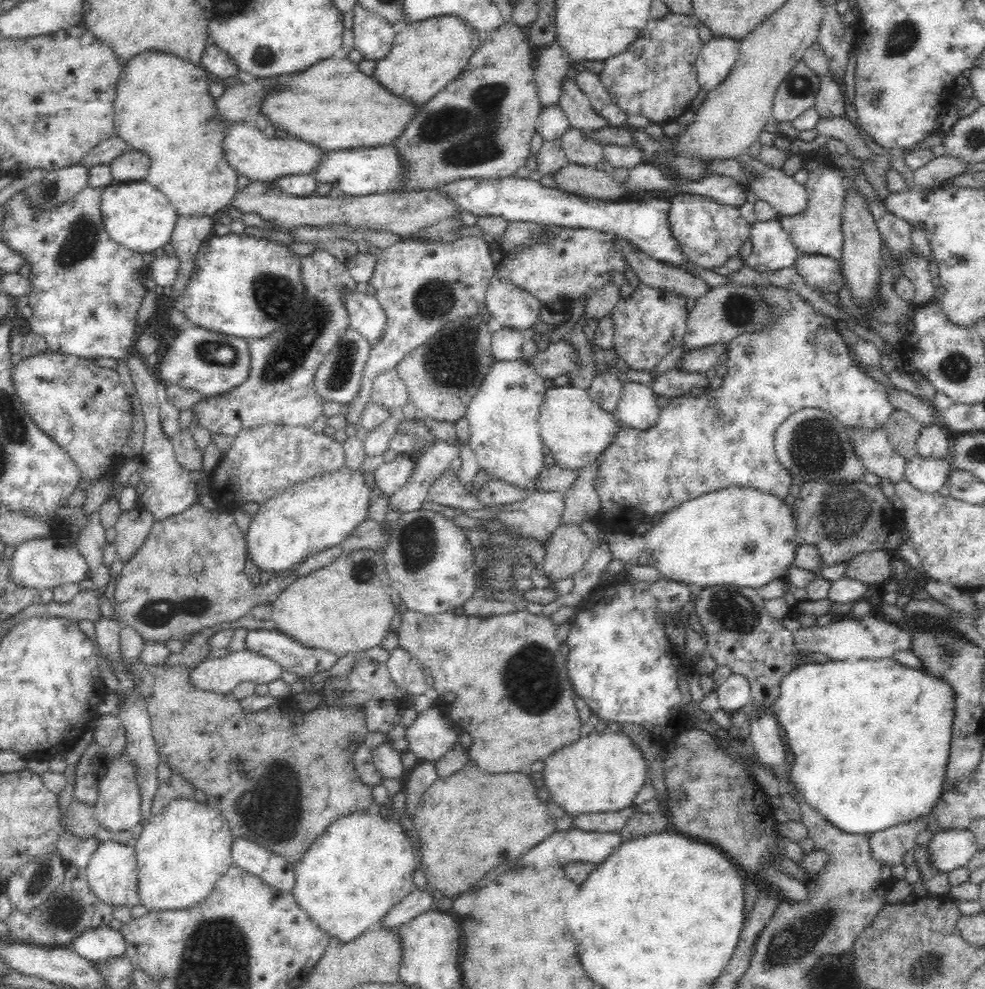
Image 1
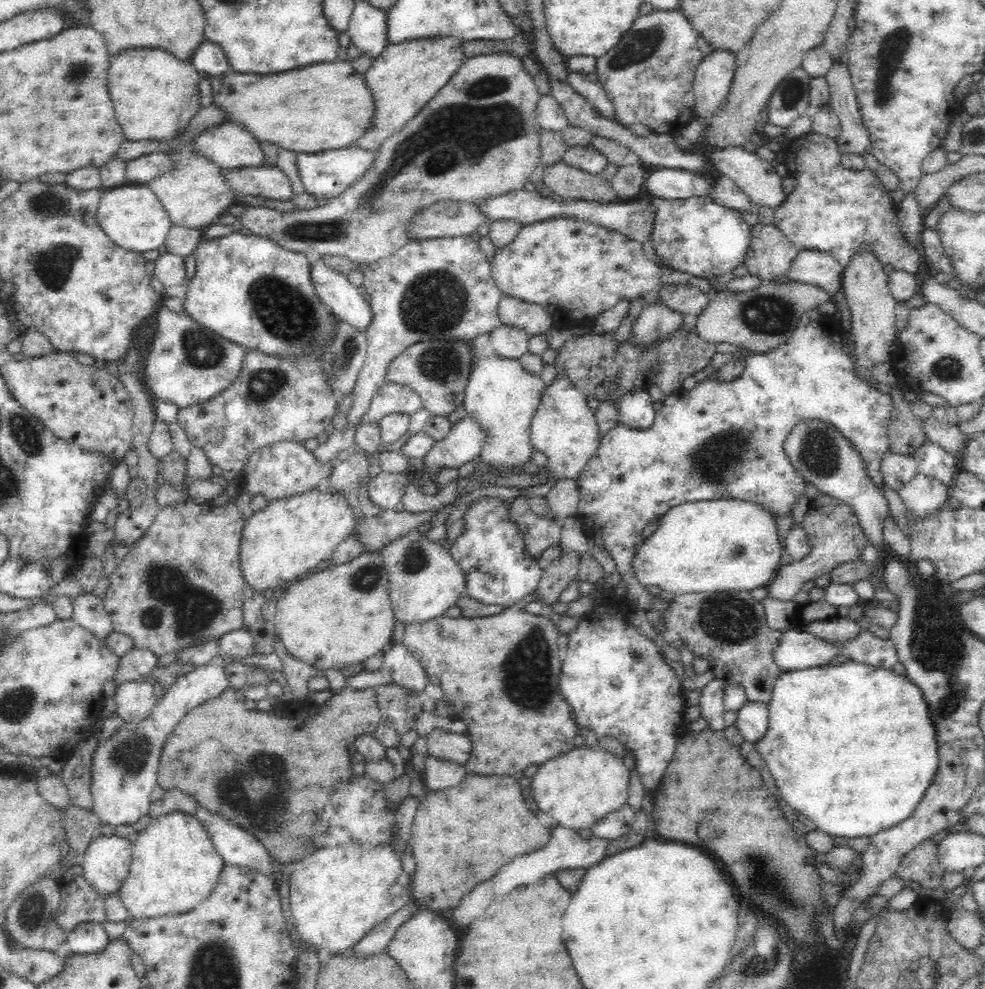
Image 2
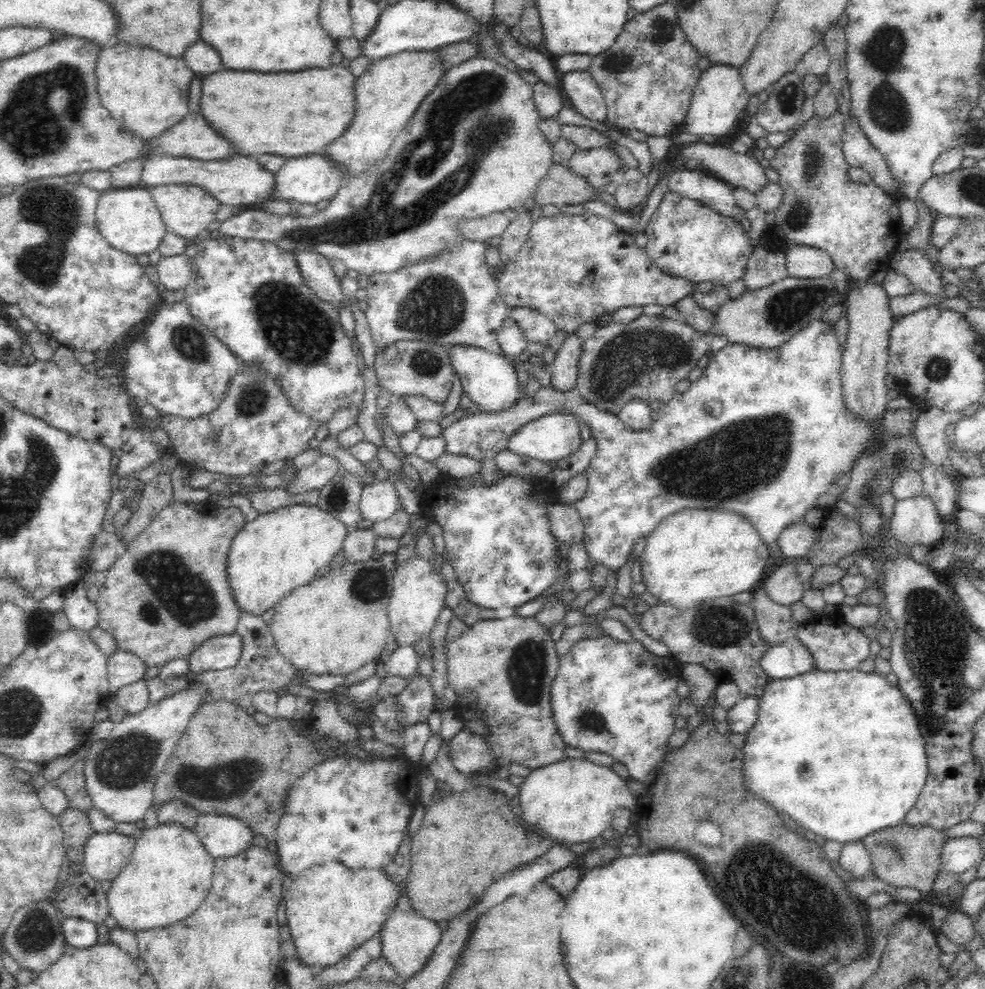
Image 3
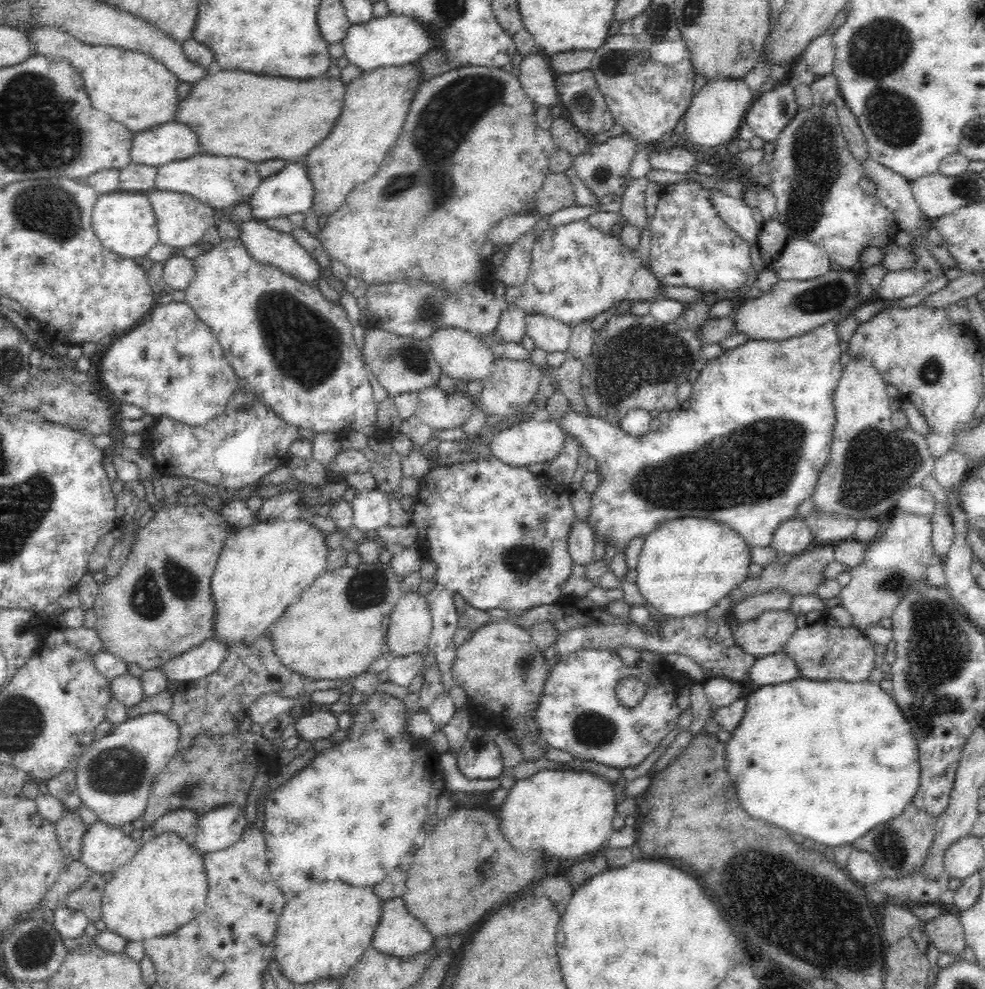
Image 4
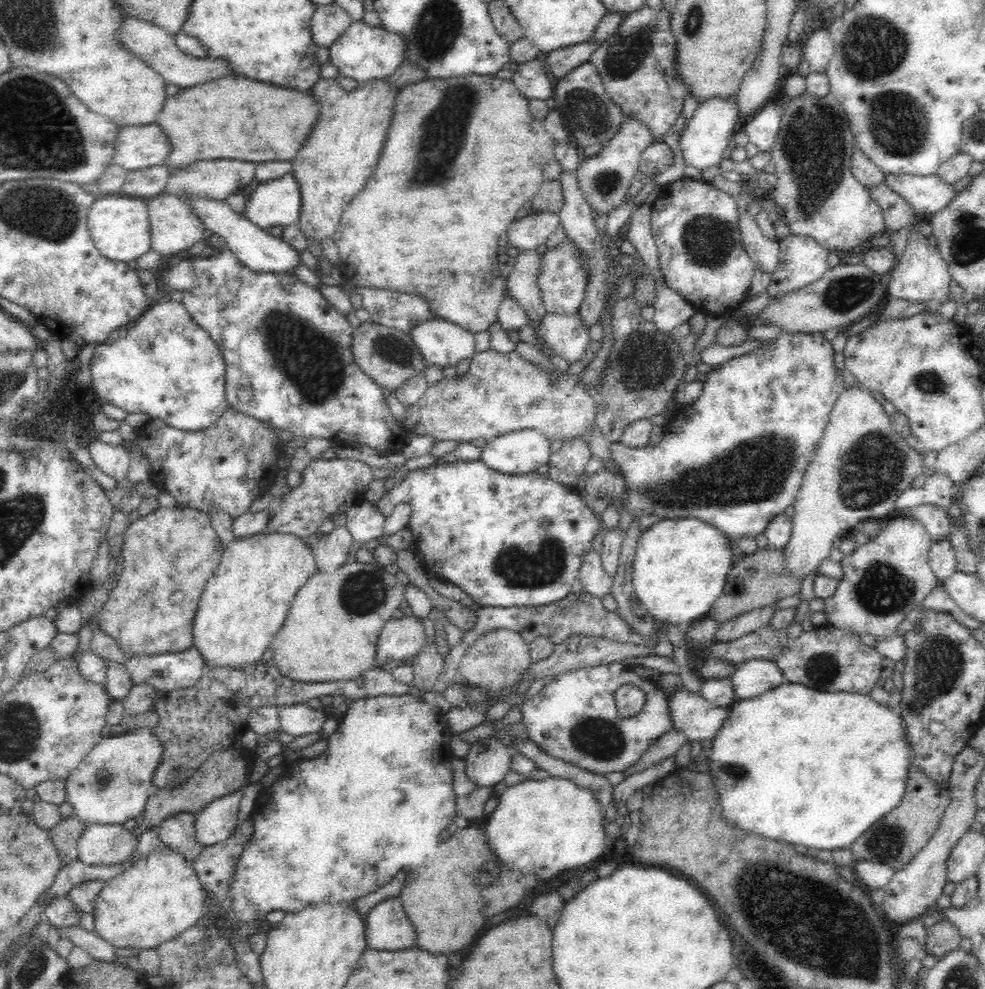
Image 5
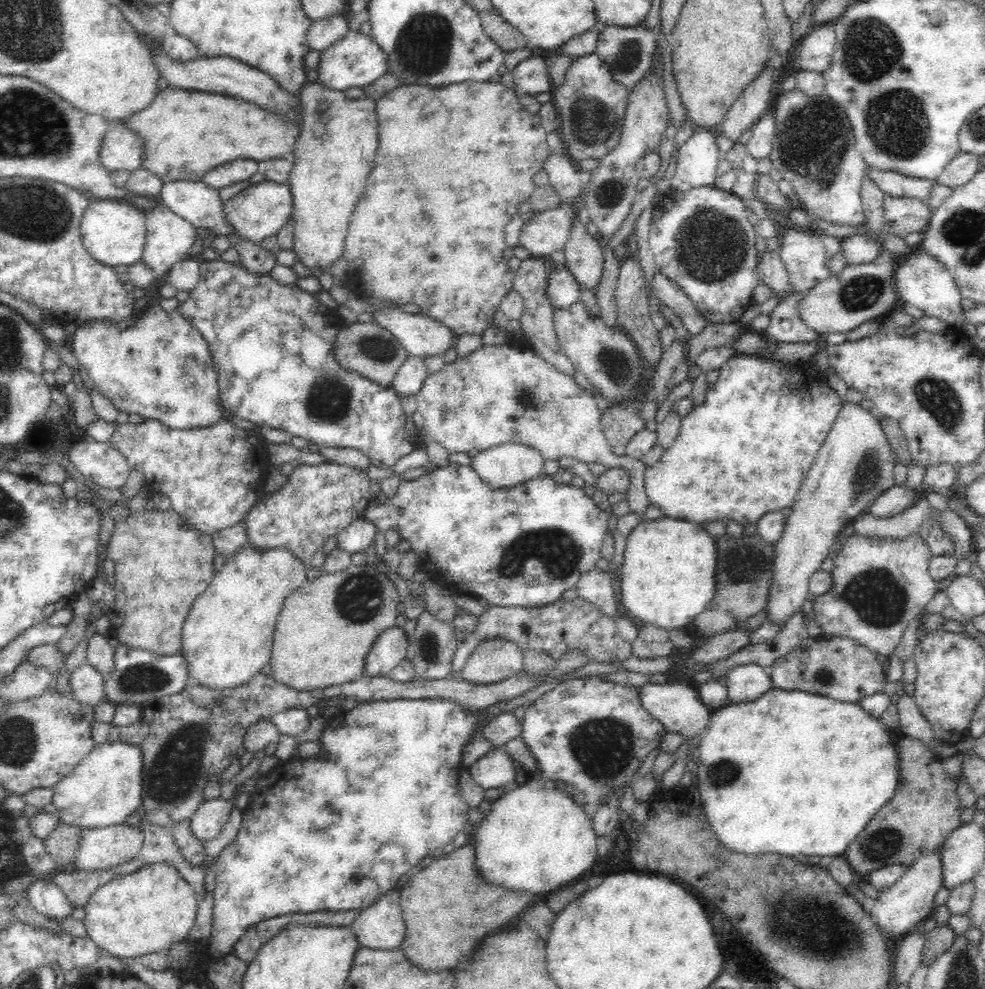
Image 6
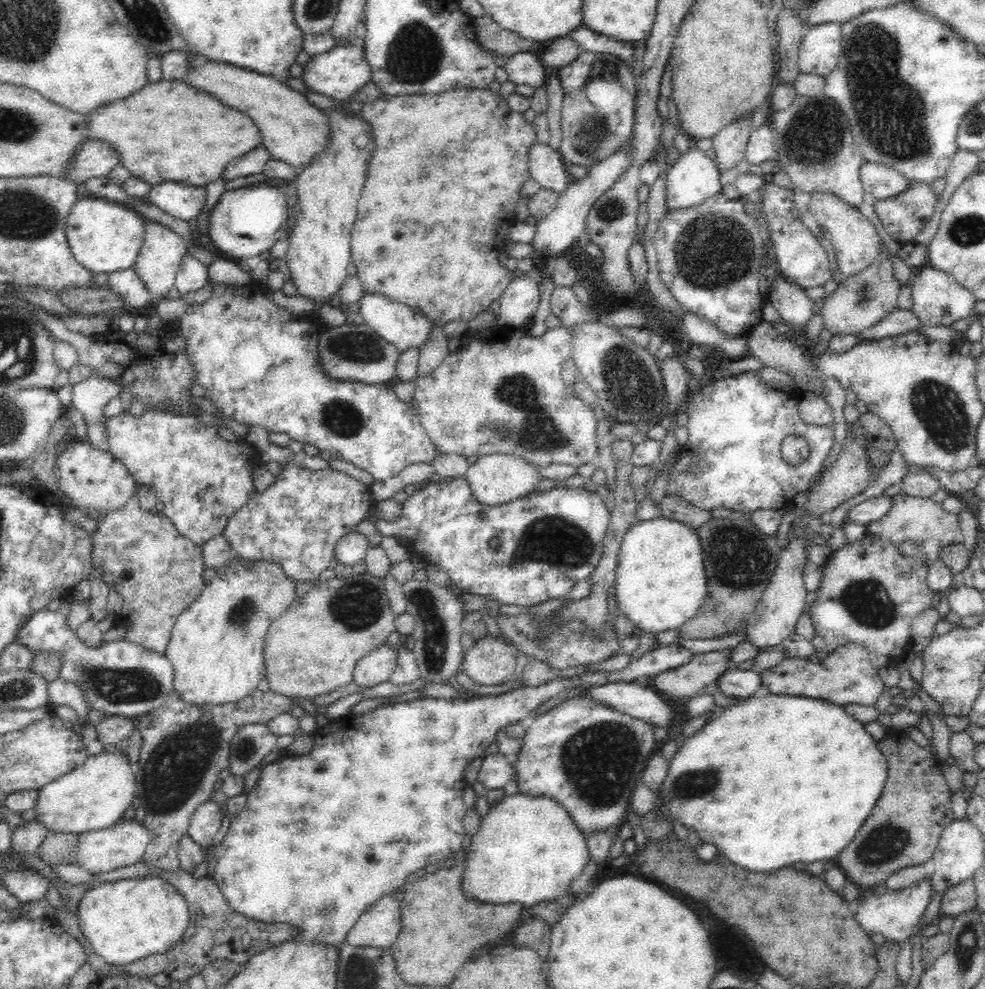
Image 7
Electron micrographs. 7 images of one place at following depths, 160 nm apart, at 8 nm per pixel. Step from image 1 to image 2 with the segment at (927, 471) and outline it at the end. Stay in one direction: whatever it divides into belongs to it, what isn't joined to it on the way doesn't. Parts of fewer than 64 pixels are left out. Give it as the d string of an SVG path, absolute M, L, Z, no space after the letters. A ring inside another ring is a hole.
M918 473L897 493L914 517L922 517L931 515L946 503L950 498L948 492L949 489L940 483L940 479Z

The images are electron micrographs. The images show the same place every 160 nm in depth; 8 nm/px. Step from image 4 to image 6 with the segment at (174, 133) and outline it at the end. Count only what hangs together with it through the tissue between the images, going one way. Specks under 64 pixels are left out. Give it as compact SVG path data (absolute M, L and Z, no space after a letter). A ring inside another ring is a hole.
M115 124L110 126L104 134L99 160L108 172L126 169L130 172L140 168L143 141L134 131Z

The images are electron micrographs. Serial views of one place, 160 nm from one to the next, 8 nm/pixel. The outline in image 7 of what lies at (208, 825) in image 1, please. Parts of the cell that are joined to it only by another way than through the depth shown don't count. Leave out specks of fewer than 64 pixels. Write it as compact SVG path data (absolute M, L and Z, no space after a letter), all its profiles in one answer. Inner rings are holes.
M156 875L101 883L76 902L80 931L110 965L130 964L145 956L165 954L182 937L189 924L188 903L178 889Z

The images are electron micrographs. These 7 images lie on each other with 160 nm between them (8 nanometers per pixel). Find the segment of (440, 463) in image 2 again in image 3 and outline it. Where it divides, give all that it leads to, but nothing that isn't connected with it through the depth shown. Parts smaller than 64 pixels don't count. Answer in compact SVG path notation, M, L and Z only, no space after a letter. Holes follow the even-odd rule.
M811 320L806 328L798 331L794 336L790 337L788 342L780 344L774 348L754 348L744 344L728 343L722 349L713 353L708 360L708 365L702 370L702 375L695 382L691 382L688 390L684 393L674 393L674 396L666 403L660 406L662 411L661 417L652 421L650 426L642 430L635 431L629 429L619 419L618 415L610 412L598 410L593 404L587 403L578 394L576 388L569 392L561 392L555 390L553 387L544 388L541 386L534 396L530 398L522 397L517 400L514 406L506 408L501 412L469 414L460 418L458 421L450 424L443 430L443 437L446 439L447 452L450 454L458 454L460 456L468 456L476 460L484 458L492 459L497 452L506 449L506 442L508 438L514 434L523 424L536 420L538 417L546 416L550 412L570 412L576 420L578 426L587 426L591 431L592 439L596 439L597 452L591 463L583 472L587 479L587 491L583 494L580 500L573 503L574 508L579 512L583 522L583 532L585 532L583 543L588 553L589 561L594 565L602 564L610 571L618 571L629 562L630 552L634 542L640 537L647 537L652 532L658 523L663 518L680 512L682 509L697 508L697 509L726 509L726 511L734 511L740 515L746 516L750 523L757 528L760 539L766 544L773 545L778 536L781 535L782 530L788 527L789 524L802 521L803 516L807 510L816 507L816 500L820 494L833 491L834 484L840 480L843 475L848 473L850 466L854 464L854 460L862 455L870 447L878 446L874 441L876 438L876 429L874 424L868 423L866 419L856 417L854 413L850 413L846 409L844 399L842 399L842 388L840 384L840 370L842 369L843 352L840 351L840 343L834 331L834 325L823 322L821 320Z

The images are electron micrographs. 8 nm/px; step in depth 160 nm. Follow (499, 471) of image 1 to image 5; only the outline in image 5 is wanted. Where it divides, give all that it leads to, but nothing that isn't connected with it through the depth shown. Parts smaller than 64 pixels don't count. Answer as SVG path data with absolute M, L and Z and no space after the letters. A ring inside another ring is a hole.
M444 319L422 320L410 328L408 335L426 365L443 369L457 365L461 360L472 359L476 354L474 333Z

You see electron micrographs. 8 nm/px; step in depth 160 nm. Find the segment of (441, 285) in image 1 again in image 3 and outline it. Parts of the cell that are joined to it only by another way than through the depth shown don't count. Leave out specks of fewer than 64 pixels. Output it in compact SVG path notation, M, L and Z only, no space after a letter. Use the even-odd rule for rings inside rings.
M464 239L453 248L452 254L442 254L429 259L416 261L391 273L374 273L368 277L366 285L366 301L368 307L364 310L372 331L372 338L378 350L398 340L420 339L441 346L467 345L480 347L508 358L497 339L497 330L508 316L508 308L490 274L486 264L486 249L488 244L476 240ZM320 455L314 464L298 472L294 476L294 482L288 488L284 488L284 491L288 489L286 492L288 495L296 496L302 492L320 490L338 474L339 467L340 463L336 461L336 458Z

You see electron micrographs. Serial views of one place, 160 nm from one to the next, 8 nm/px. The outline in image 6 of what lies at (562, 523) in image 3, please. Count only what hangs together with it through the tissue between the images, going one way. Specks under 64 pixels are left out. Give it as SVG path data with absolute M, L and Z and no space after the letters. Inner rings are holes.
M597 568L590 570L580 578L575 589L578 592L578 598L590 602L610 619L614 620L621 616L615 602L610 573L600 572Z

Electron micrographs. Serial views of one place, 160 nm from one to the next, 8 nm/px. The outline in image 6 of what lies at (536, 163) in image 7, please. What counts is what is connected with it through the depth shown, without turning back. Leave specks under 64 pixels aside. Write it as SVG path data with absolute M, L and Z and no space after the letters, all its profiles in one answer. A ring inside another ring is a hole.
M551 153L542 166L548 175L548 184L559 194L562 202L576 202L580 184L586 174L580 170L568 155Z

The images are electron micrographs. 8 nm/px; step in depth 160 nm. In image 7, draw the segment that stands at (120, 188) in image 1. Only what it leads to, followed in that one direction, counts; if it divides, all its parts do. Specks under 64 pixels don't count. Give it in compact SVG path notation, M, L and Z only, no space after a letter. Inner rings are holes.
M80 198L72 204L65 225L66 241L74 259L91 273L126 270L134 266L144 242L146 224L139 213L126 205L104 198Z

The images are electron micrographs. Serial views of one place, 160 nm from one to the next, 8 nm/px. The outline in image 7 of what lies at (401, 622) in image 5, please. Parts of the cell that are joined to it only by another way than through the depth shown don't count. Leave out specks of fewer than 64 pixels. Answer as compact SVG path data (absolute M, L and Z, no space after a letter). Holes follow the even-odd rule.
M384 643L366 653L366 656L356 663L352 681L362 688L372 688L388 681L396 666L396 650L397 646L390 648Z

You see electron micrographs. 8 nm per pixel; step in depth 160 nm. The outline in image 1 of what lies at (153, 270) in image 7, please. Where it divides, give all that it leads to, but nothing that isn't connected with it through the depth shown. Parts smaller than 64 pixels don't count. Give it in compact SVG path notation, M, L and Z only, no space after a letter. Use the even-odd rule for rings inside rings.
M147 51L137 54L126 64L120 82L118 82L117 96L114 102L115 116L114 116L114 135L124 140L128 148L134 151L144 152L150 159L150 164L145 176L146 182L154 185L158 190L162 191L169 199L170 203L177 209L179 216L220 216L230 207L231 198L236 194L238 188L239 174L236 169L229 164L225 152L225 141L228 130L234 126L234 123L225 120L219 110L217 109L217 100L212 96L209 86L212 84L213 78L210 76L208 70L201 65L195 65L190 61L186 61L179 56L173 54L166 54L160 51Z

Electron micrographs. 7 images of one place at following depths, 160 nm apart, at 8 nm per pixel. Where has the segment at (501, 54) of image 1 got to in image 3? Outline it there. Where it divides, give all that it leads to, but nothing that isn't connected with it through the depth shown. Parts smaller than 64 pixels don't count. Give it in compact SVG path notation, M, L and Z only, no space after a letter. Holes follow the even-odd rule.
M482 57L469 58L462 64L457 64L449 68L444 74L445 76L442 76L439 84L422 100L417 112L412 116L408 125L396 137L396 140L394 140L394 143L388 150L387 156L376 162L365 173L356 175L346 181L345 185L343 187L341 186L338 192L329 199L326 210L322 210L322 212L318 211L314 216L310 216L310 218L302 218L302 216L295 216L294 214L289 216L268 214L265 209L246 210L246 212L242 210L238 214L228 218L228 220L221 222L222 226L220 226L217 235L238 237L244 240L268 241L278 245L285 251L314 251L327 259L340 260L347 270L356 270L359 274L369 277L374 273L391 273L406 264L440 256L442 254L436 254L436 250L444 250L444 244L448 244L446 252L453 251L452 244L454 244L454 247L457 247L460 241L466 239L460 233L460 224L464 220L486 218L490 214L505 212L506 209L518 208L518 205L525 206L526 199L534 195L537 184L546 176L548 169L554 164L551 150L552 144L546 139L546 136L544 136L544 133L539 128L539 122L542 119L533 102L532 85L524 81L521 72L510 64L504 61L496 62Z

